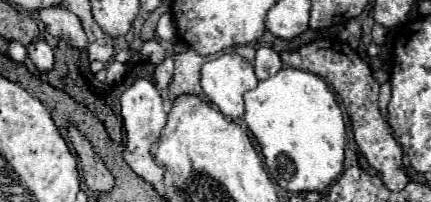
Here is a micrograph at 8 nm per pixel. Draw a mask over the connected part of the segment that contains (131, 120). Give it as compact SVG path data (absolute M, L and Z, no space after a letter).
M138 79L134 81L120 97L120 115L124 121L126 129L126 147L124 147L124 161L130 165L130 169L146 179L148 183L156 185L164 177L164 169L152 159L152 145L158 141L164 125L166 125L166 113L164 113L164 103L158 93L158 89L148 81L148 79Z

